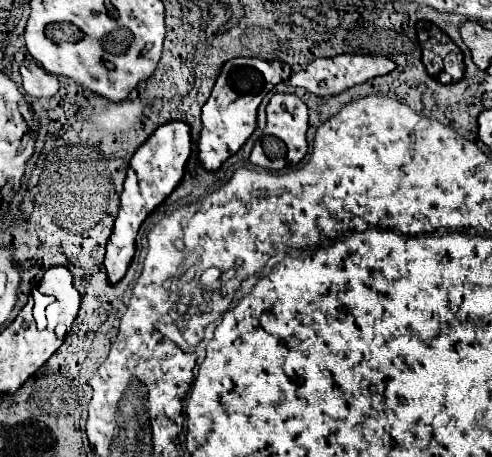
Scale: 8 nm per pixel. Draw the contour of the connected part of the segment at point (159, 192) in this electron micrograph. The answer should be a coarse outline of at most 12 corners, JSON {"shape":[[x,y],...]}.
{"shape":[[159,126],[133,154],[105,246],[109,284],[135,254],[141,222],[177,188],[189,126]]}

